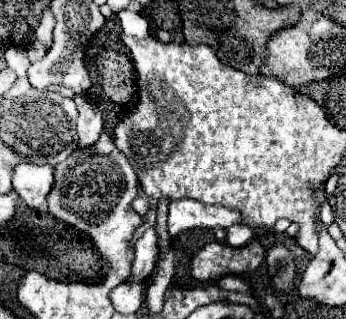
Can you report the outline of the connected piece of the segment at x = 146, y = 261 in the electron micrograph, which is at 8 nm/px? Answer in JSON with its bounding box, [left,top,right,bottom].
[126,225,158,282]

